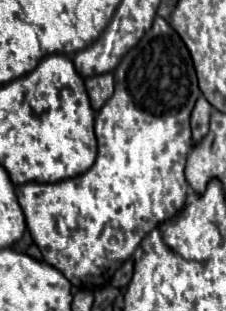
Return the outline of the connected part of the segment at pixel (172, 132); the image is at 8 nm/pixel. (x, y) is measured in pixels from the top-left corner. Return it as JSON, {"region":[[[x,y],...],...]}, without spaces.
{"region":[[[157,16],[151,30],[123,56],[113,76],[115,94],[95,116],[95,134],[99,142],[95,164],[85,174],[55,184],[27,182],[17,186],[17,198],[27,228],[33,242],[39,246],[43,260],[61,270],[63,276],[81,290],[99,290],[105,286],[157,224],[171,220],[181,212],[189,188],[185,180],[185,160],[191,150],[189,114],[201,92],[197,88],[189,50],[179,34],[165,18]]]}

